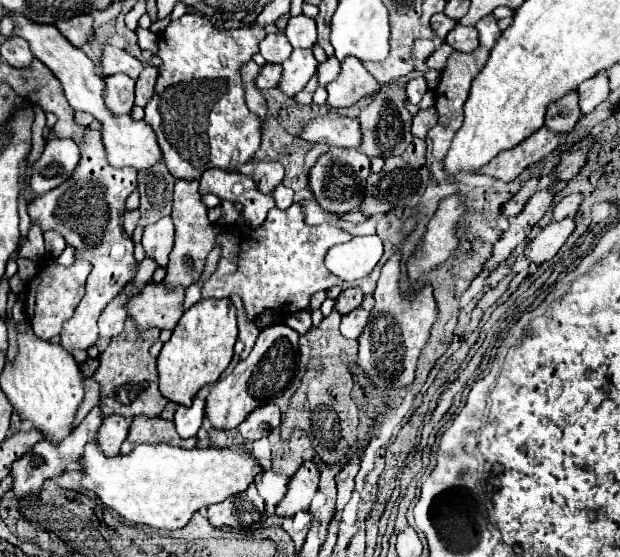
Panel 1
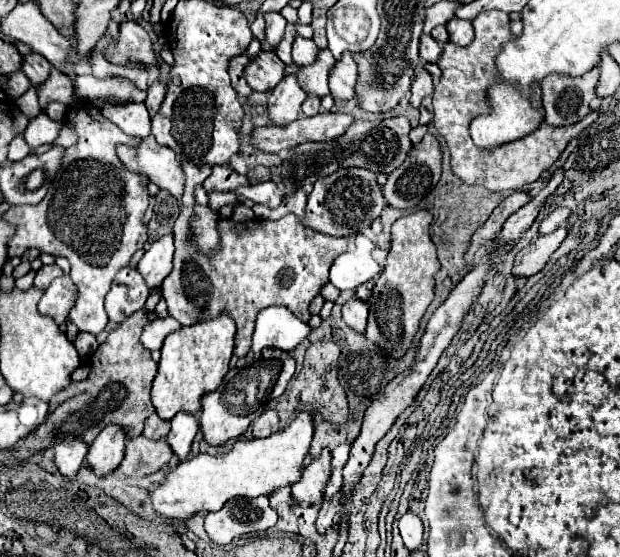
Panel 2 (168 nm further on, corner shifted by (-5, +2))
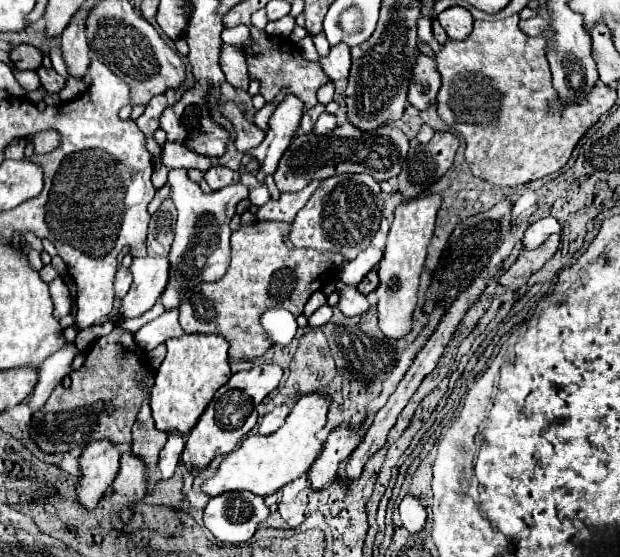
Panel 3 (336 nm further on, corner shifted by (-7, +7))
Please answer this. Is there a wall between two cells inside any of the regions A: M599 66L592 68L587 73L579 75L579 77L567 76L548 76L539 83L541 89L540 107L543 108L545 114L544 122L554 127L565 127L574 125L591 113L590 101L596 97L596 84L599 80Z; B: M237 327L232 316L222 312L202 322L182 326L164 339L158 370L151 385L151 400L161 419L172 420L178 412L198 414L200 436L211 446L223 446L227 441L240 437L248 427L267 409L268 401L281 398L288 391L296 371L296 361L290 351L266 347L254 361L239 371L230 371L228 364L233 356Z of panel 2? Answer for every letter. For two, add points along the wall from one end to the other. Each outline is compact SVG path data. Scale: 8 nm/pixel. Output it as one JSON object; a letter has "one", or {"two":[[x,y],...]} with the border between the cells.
{"A":"one","B":{"two":[[230,371],[214,390],[209,390],[202,396],[200,411],[197,413]]}}

